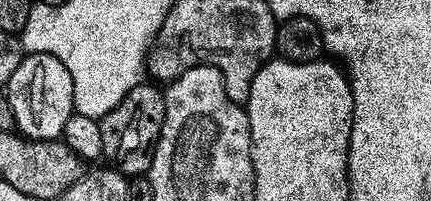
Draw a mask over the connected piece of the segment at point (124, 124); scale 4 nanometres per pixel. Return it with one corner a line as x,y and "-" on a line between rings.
139,84
107,112
107,116
99,119
103,136
102,155
110,158
112,165
126,176
141,176
153,162
153,149
161,135
165,123
165,95
156,85

